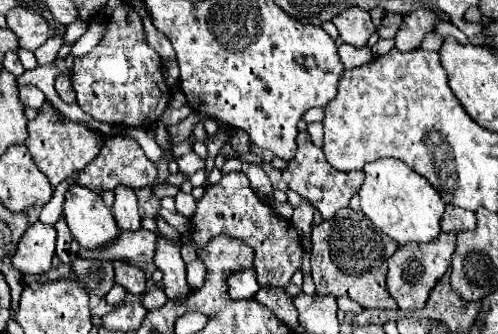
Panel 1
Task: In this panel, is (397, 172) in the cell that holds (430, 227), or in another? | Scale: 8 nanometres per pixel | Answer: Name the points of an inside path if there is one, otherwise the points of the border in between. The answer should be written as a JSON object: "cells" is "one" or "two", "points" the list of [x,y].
{"cells":"one","points":[[418,204]]}

